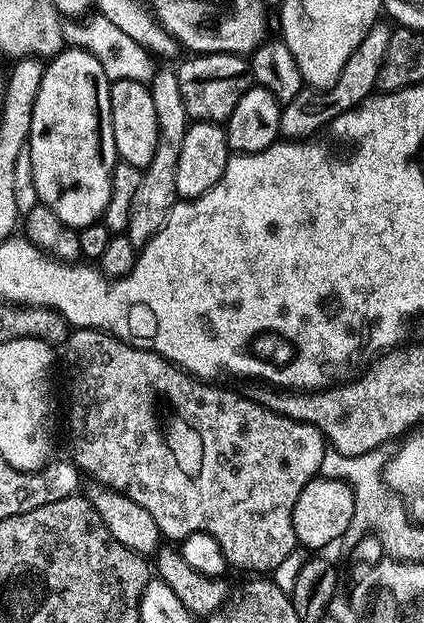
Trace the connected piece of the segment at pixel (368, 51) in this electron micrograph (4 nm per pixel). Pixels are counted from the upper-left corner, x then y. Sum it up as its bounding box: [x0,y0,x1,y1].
[281,23,393,140]

